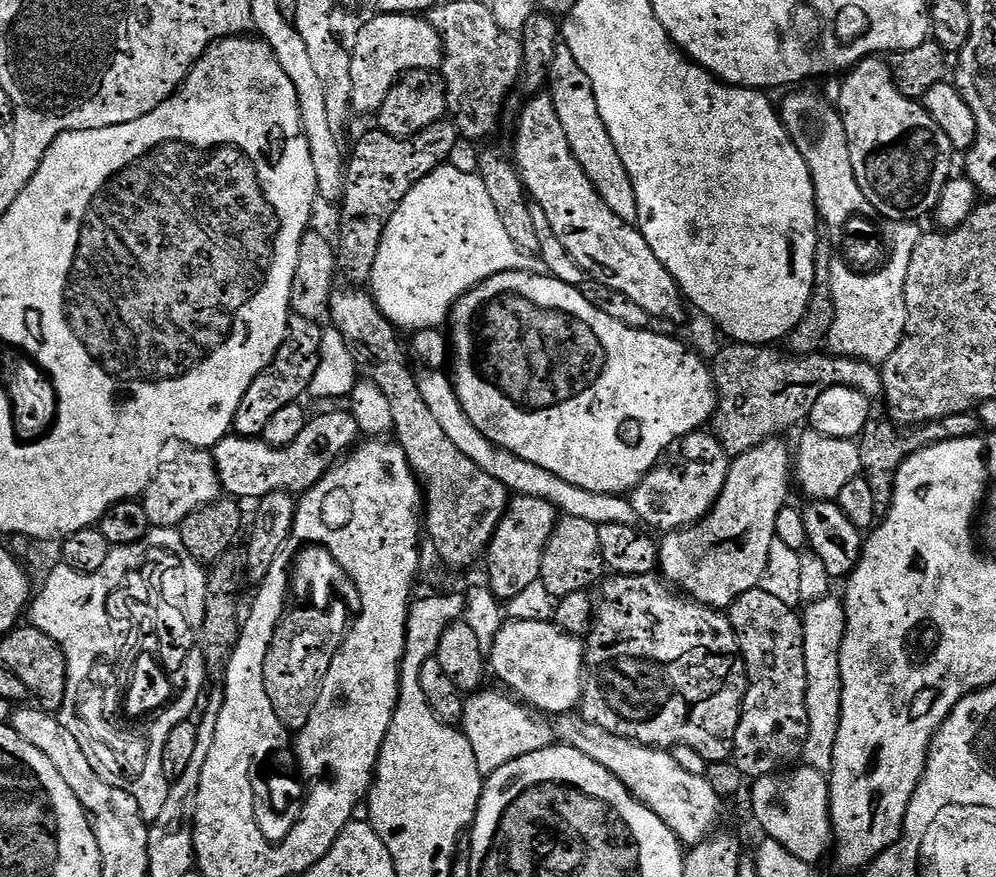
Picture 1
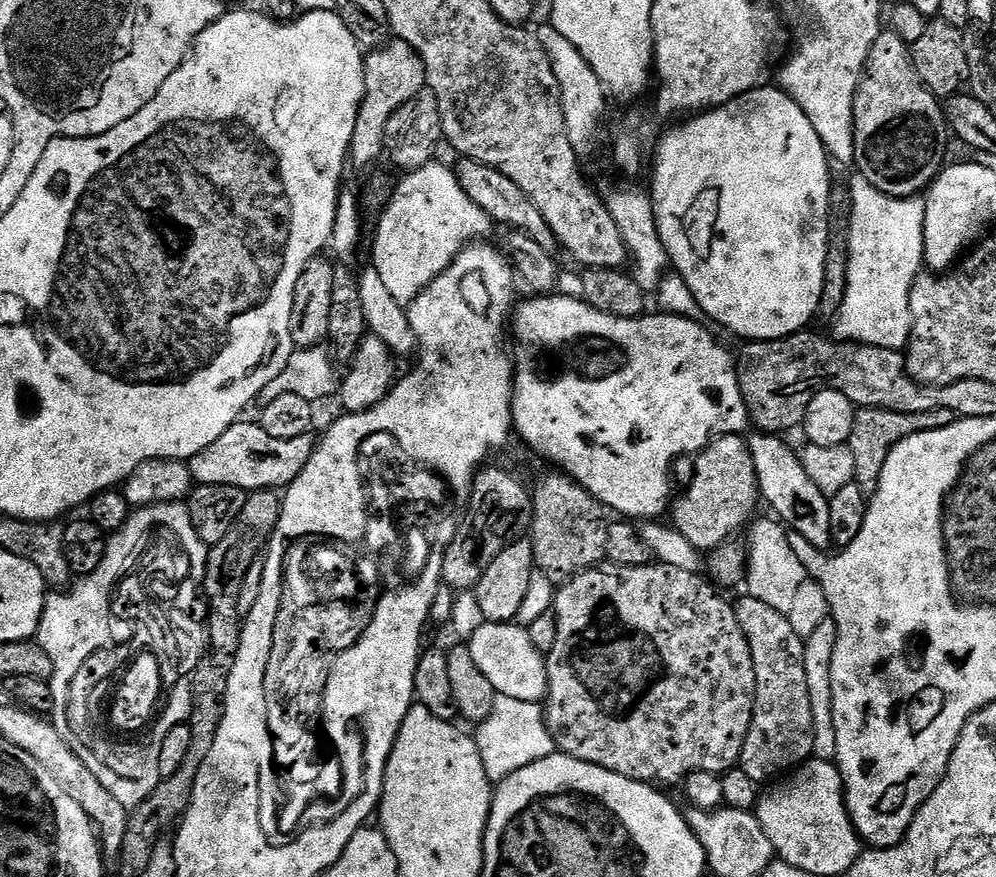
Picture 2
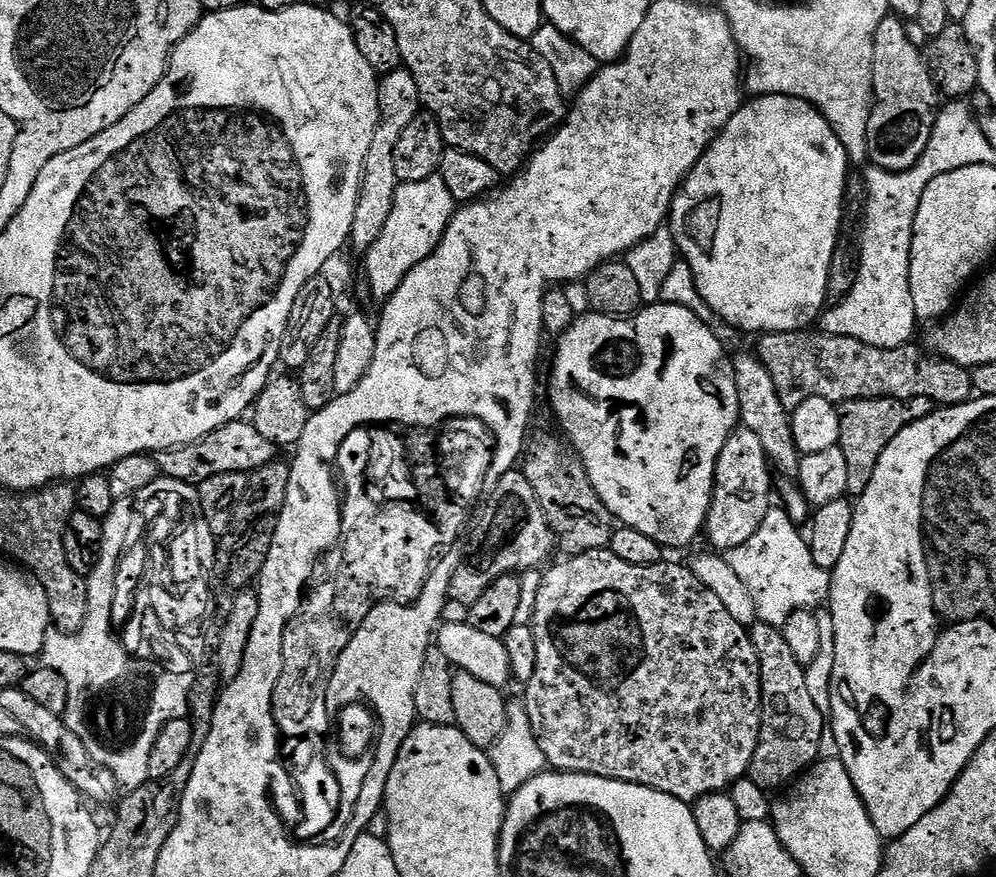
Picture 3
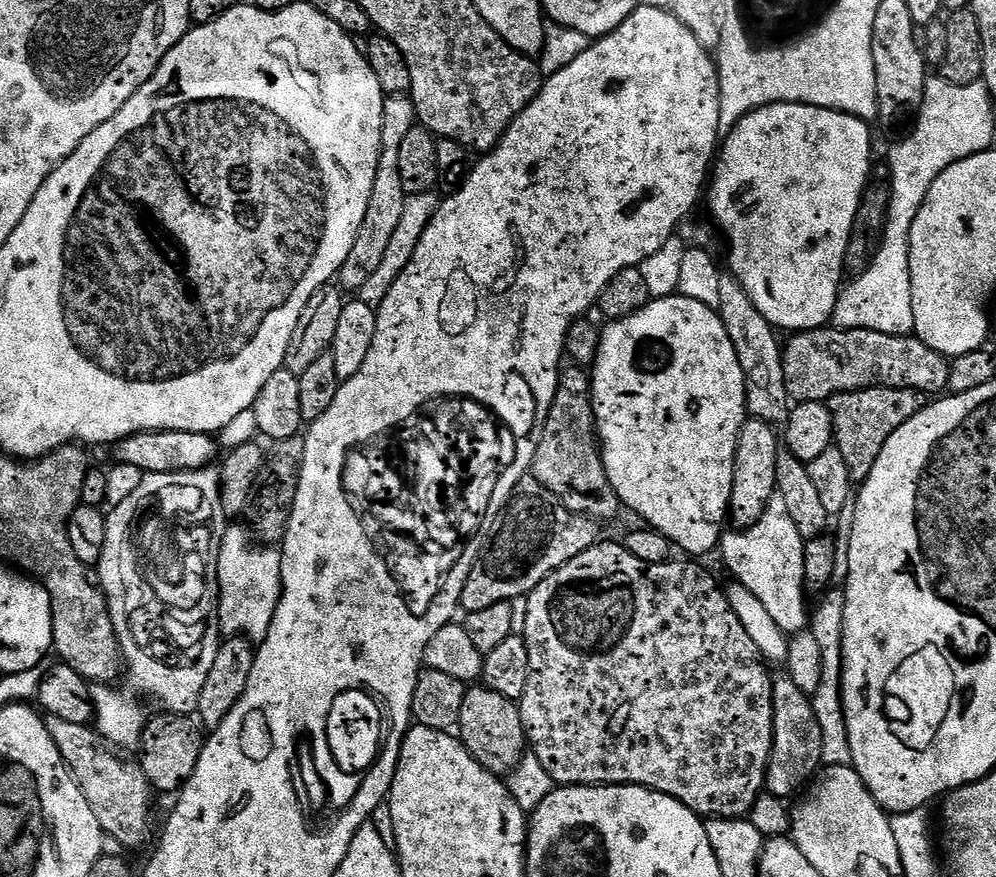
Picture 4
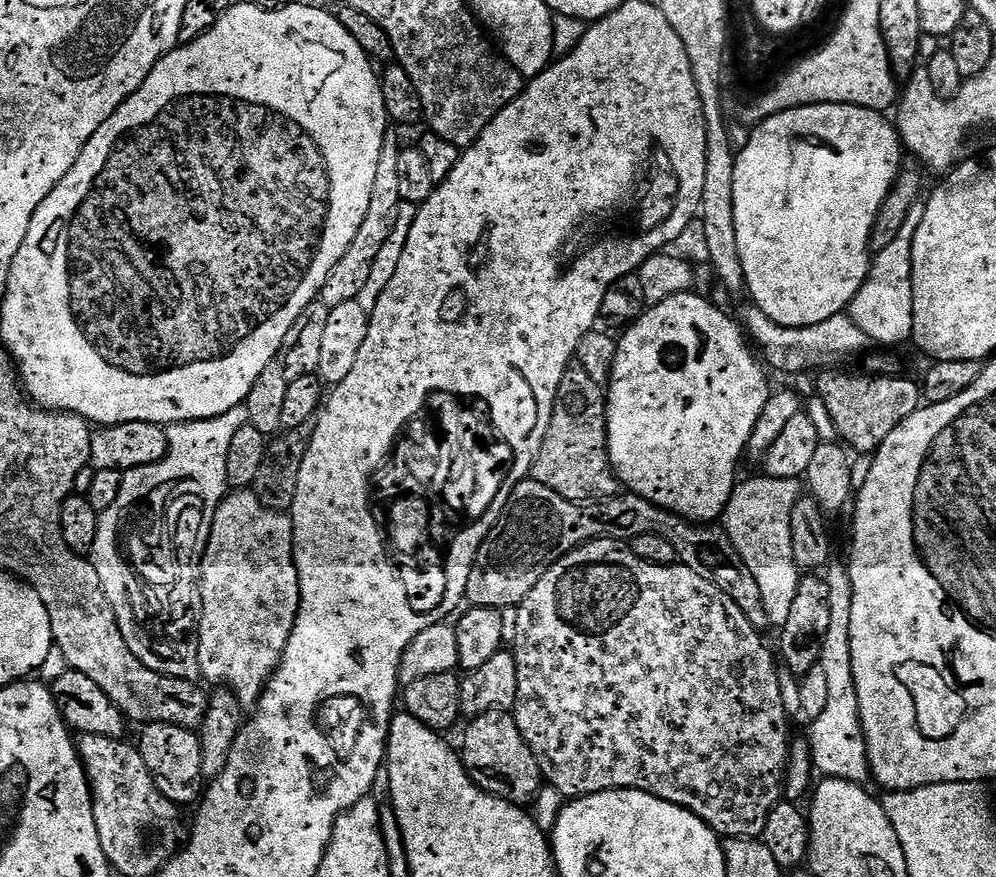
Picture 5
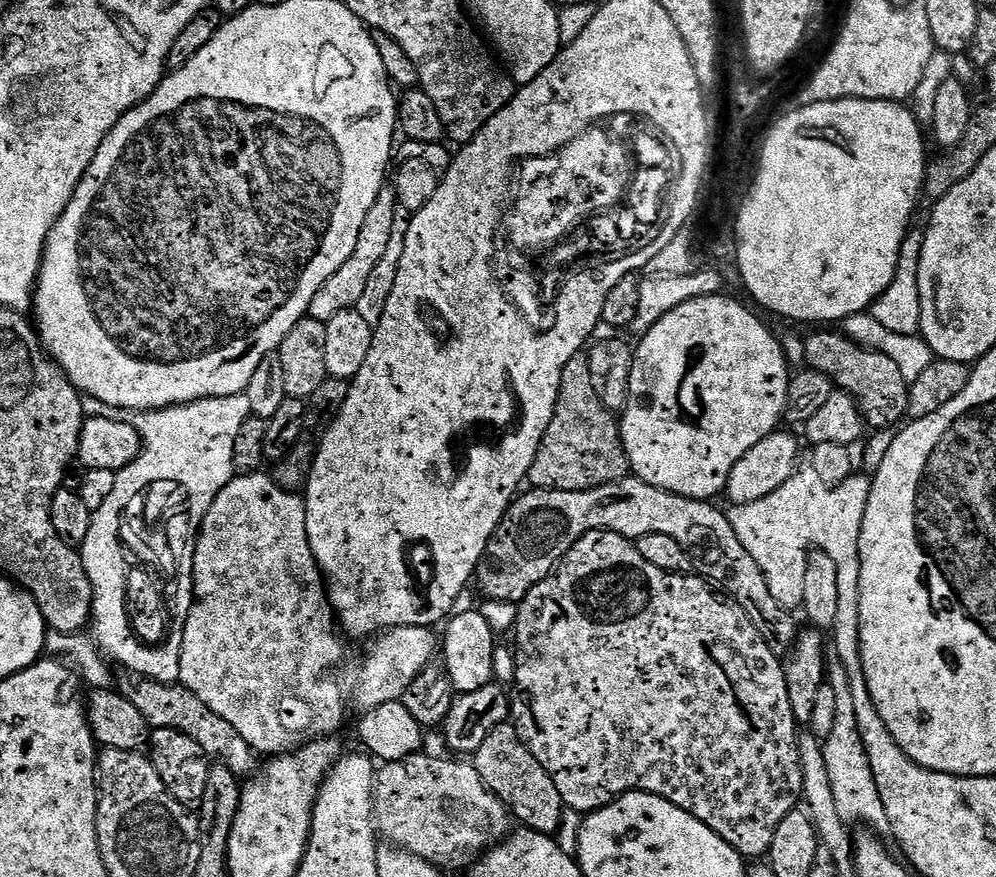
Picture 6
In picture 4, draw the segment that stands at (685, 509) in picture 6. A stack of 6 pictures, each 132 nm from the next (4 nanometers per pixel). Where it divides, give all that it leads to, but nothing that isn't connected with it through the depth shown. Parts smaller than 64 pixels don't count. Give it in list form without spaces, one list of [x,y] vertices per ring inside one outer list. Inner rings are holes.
[[[531,474],[519,477],[520,481],[512,488],[508,501],[500,513],[495,513],[494,519],[486,529],[486,539],[478,555],[471,561],[467,569],[468,577],[459,585],[460,608],[465,613],[487,610],[489,606],[498,606],[498,602],[516,602],[516,599],[527,597],[528,593],[544,581],[547,576],[554,574],[566,562],[578,558],[590,546],[601,539],[601,525],[588,516],[580,516],[572,512],[546,486],[542,486]]]

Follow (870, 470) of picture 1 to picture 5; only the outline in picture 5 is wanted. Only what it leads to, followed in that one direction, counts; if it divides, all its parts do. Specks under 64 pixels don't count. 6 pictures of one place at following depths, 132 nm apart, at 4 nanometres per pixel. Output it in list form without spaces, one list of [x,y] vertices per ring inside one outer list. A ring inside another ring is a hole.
[[[824,372],[816,380],[815,395],[820,396],[826,404],[827,413],[833,419],[836,435],[853,453],[875,453],[877,448],[883,446],[886,438],[910,418],[922,406],[922,388],[919,383],[907,380],[904,374],[898,376],[835,376],[832,372]]]

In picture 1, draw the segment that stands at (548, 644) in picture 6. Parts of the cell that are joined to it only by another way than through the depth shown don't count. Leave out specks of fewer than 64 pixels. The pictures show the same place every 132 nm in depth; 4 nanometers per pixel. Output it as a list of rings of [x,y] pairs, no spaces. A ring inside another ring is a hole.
[[[656,574],[650,576],[613,575],[599,585],[599,592],[600,597],[597,600],[595,597],[590,627],[586,633],[584,674],[578,705],[578,712],[583,723],[598,726],[612,736],[621,736],[623,740],[632,740],[635,744],[645,744],[647,748],[671,750],[680,744],[690,746],[690,750],[698,750],[698,754],[702,754],[702,758],[707,760],[709,764],[732,760],[736,751],[738,722],[748,689],[748,671],[744,665],[744,659],[740,657],[740,643],[734,634],[734,626],[728,621],[727,615],[723,611],[708,607],[707,604],[689,602],[687,599],[674,594],[673,589]]]

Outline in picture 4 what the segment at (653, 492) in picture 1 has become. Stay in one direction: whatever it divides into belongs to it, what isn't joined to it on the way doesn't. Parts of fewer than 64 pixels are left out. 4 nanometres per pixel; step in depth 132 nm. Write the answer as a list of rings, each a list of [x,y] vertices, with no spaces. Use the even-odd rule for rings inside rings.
[[[745,419],[736,447],[736,465],[728,503],[728,514],[733,529],[743,530],[754,526],[758,518],[762,518],[770,498],[776,495],[776,459],[781,450],[782,444],[773,425],[761,420]]]

